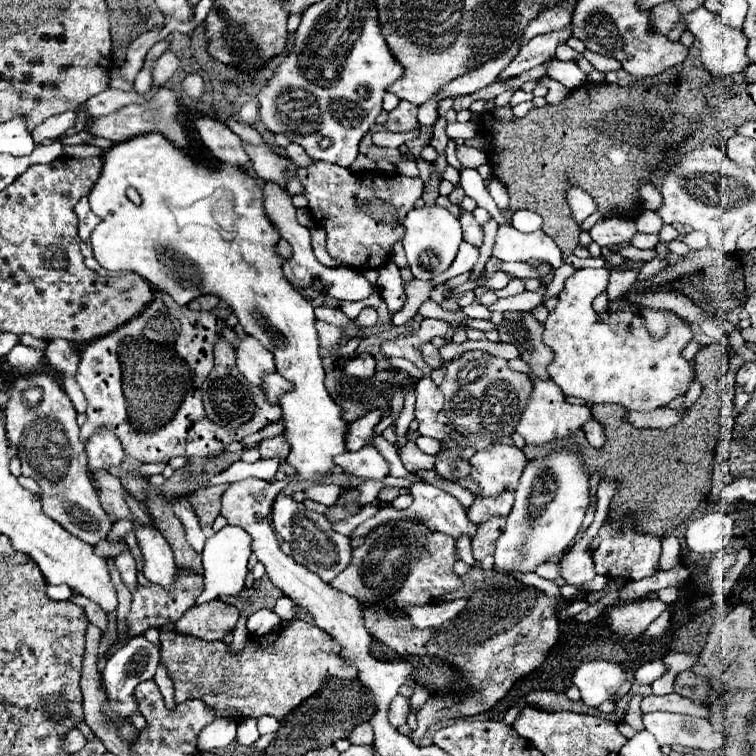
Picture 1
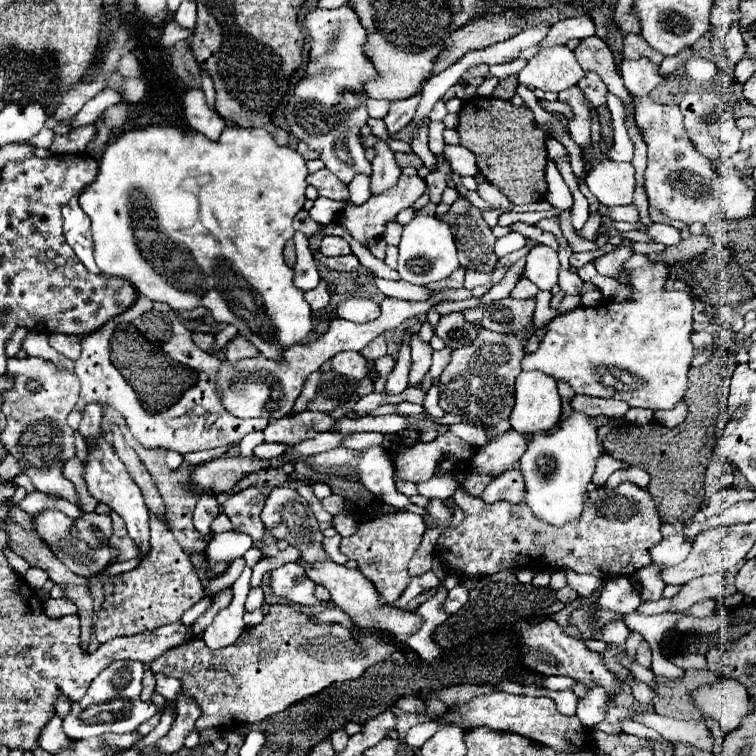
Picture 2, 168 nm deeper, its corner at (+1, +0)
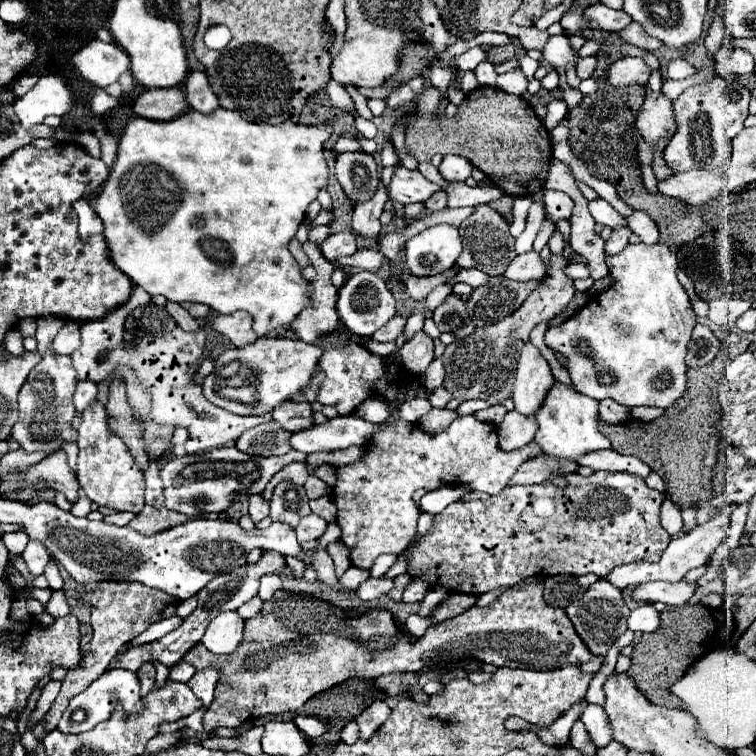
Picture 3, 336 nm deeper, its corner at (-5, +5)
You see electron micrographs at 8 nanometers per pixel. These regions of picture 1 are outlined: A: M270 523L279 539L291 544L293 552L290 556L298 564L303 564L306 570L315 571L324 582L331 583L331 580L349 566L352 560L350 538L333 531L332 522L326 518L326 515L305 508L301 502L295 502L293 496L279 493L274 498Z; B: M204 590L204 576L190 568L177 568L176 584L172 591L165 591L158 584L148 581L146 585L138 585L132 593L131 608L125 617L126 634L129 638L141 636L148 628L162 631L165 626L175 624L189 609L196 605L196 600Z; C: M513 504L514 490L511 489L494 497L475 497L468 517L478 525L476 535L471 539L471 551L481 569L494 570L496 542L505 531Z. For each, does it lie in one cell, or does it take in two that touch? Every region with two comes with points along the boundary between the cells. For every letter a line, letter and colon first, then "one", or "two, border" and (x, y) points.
A: one
B: one
C: two, border (506, 517), (504, 515), (494, 515), (478, 525)

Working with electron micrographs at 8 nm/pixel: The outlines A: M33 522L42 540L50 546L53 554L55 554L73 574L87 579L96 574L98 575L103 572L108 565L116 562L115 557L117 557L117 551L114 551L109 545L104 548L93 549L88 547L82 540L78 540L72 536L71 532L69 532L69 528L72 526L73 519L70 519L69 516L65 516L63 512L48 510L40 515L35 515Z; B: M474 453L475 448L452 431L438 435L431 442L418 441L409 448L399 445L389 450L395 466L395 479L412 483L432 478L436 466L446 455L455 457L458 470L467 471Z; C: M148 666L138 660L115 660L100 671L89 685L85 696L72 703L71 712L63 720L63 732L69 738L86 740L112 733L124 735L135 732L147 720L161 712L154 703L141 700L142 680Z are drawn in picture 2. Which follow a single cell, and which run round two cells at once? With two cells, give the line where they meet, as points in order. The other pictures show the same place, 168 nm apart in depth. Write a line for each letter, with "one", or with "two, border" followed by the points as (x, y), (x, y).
A: one
B: one
C: one

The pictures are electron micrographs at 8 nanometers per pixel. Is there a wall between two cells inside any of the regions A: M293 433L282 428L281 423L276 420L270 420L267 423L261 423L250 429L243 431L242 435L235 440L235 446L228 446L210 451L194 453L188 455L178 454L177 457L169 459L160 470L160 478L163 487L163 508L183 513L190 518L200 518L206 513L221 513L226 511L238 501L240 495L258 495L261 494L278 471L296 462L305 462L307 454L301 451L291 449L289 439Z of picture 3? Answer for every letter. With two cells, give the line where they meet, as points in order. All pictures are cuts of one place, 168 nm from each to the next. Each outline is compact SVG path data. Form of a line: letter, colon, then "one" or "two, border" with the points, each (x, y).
A: two, border (235, 446), (241, 452), (258, 456), (281, 455), (291, 449)

